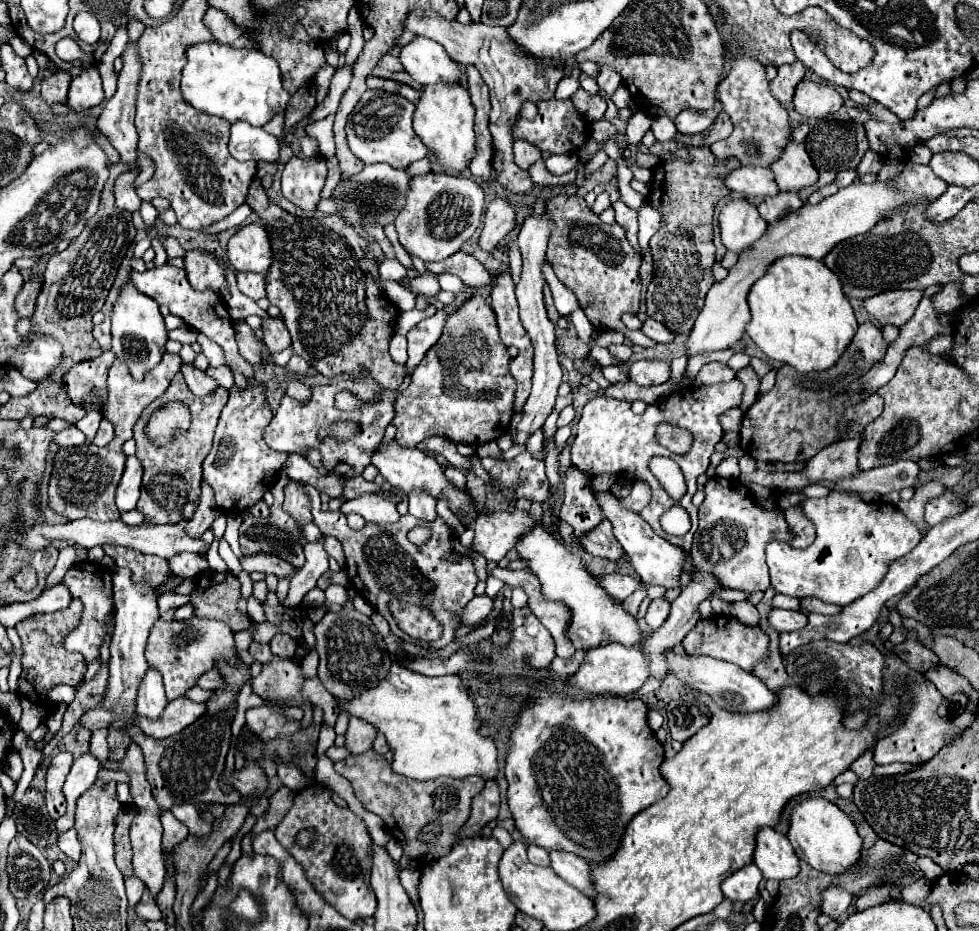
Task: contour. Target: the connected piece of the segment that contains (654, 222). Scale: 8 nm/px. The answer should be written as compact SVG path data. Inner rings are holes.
M642 203L638 209L638 221L640 221L640 231L638 231L638 243L644 251L648 251L648 241L650 237L660 229L662 215L658 209L654 209L650 203Z

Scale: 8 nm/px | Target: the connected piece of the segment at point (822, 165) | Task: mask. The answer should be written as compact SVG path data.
M812 119L808 121L810 125L810 133L806 137L806 149L810 159L814 161L816 169L828 169L828 171L844 171L844 169L856 169L858 163L862 161L864 153L868 151L868 139L866 139L866 131L862 125L858 123L850 123L850 121L820 121L820 119Z

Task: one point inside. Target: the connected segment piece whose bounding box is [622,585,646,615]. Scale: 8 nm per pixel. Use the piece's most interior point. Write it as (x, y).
(631, 603)

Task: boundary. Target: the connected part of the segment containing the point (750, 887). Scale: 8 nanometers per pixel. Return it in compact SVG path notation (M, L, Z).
M750 863L750 865L742 867L738 873L732 873L722 883L722 891L730 901L748 903L758 895L758 883L760 881L762 881L760 869L754 863Z

